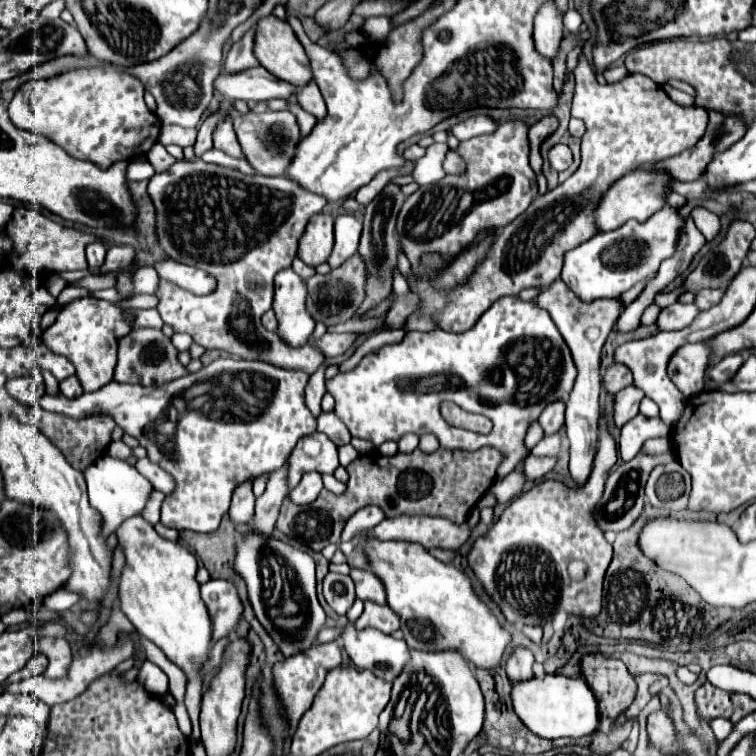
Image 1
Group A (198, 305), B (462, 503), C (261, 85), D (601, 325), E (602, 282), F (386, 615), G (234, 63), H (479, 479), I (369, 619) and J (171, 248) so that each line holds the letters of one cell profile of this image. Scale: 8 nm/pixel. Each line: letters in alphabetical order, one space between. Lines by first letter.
A J
B H
C
D
E
F I
G

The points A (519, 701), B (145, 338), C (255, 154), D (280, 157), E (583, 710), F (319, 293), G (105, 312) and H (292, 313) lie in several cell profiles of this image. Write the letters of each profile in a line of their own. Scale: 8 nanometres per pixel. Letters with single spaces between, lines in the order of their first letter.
A E
B
C D
F
G
H

